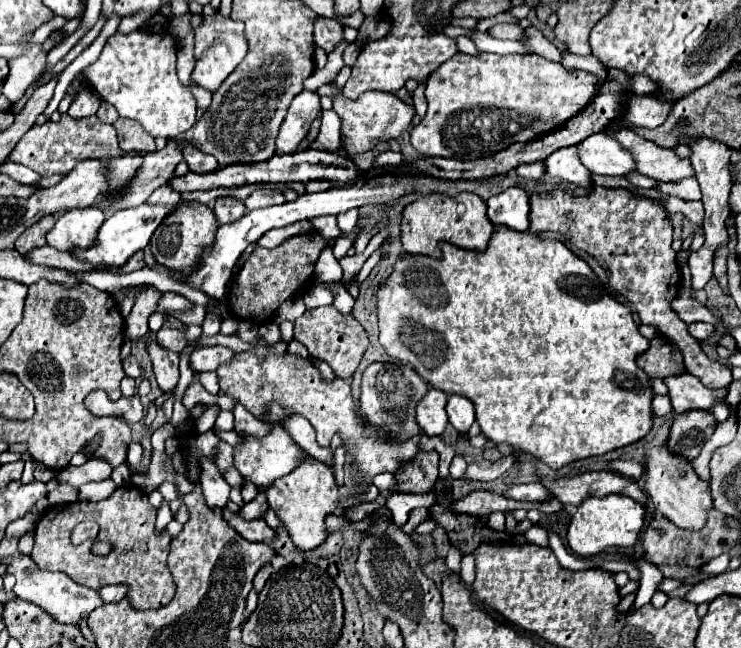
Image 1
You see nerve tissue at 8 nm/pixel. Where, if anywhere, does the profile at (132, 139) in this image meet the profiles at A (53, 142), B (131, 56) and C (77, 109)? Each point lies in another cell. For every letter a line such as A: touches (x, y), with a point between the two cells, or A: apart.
A: touches (118, 141)
B: touches (139, 124)
C: apart

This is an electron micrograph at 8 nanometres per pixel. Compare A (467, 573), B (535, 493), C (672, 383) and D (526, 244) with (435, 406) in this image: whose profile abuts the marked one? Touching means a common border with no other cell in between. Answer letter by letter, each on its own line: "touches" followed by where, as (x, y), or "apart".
A: apart
B: apart
C: apart
D: touches (440, 390)

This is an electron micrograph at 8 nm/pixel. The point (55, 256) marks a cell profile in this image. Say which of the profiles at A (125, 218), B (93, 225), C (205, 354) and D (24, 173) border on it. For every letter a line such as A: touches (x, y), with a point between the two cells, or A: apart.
A: touches (81, 260)
B: touches (56, 248)
C: apart
D: apart

